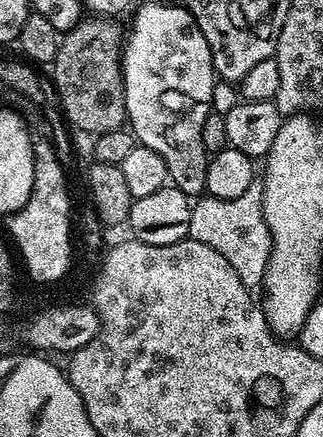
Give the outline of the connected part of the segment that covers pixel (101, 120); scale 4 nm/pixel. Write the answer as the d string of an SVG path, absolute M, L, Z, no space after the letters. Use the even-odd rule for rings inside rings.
M89 17L78 23L60 36L61 44L51 64L51 83L64 118L81 131L93 131L94 136L120 131L127 123L121 76L123 27L117 22L113 17Z

